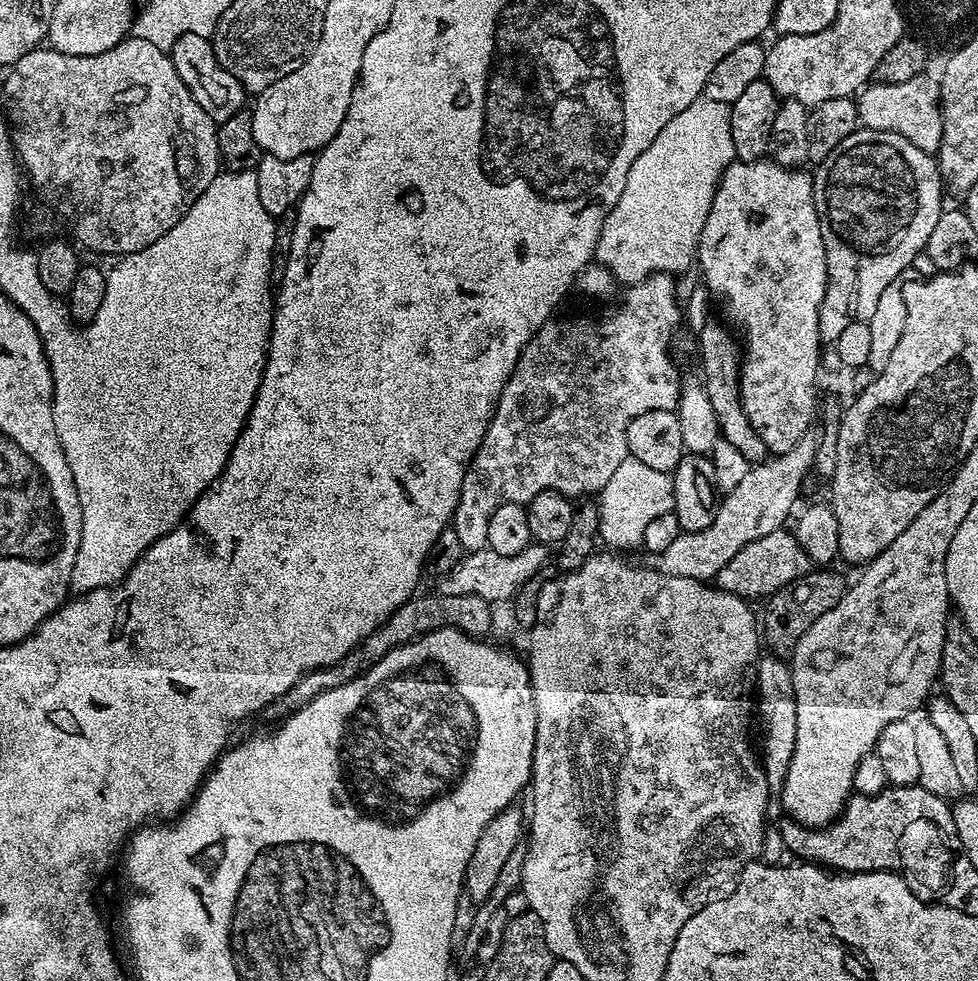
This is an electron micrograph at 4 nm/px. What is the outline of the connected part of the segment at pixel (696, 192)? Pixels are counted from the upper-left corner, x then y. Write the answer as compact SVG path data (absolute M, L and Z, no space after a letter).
M701 98L690 102L680 114L674 114L666 126L630 166L620 197L608 211L596 242L594 260L607 268L621 285L637 284L656 272L677 274L693 267L696 243L700 240L706 214L710 212L716 186L725 168L736 160L734 138L730 138L730 108L722 102Z

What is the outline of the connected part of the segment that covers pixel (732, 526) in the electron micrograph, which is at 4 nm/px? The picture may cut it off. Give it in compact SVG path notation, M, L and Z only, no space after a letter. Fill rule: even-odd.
M805 434L798 438L792 449L752 466L742 482L723 497L721 504L719 501L712 513L712 520L701 532L681 531L668 547L658 553L654 562L655 570L667 576L711 581L718 570L722 570L722 566L726 566L726 562L730 562L738 550L742 550L742 546L758 538L766 538L766 534L781 531L785 527L784 519L793 515L792 507L800 496L800 487L816 456L818 460L816 440L812 434Z

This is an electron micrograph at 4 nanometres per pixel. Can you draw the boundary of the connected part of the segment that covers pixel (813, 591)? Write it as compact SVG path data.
M809 570L799 580L780 588L773 596L767 597L764 604L764 620L762 616L762 640L769 653L784 658L795 649L796 643L803 640L806 630L814 621L819 620L826 610L830 610L844 597L846 580L836 572L828 570Z

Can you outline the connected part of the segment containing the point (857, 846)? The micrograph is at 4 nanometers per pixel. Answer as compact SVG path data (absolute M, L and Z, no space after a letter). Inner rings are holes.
M919 783L906 786L885 786L873 796L849 795L844 811L823 828L805 828L795 822L784 822L780 840L796 855L795 859L844 874L883 871L883 852L895 843L895 835L903 828L910 815L939 820L951 827L952 808L949 801L935 796Z

